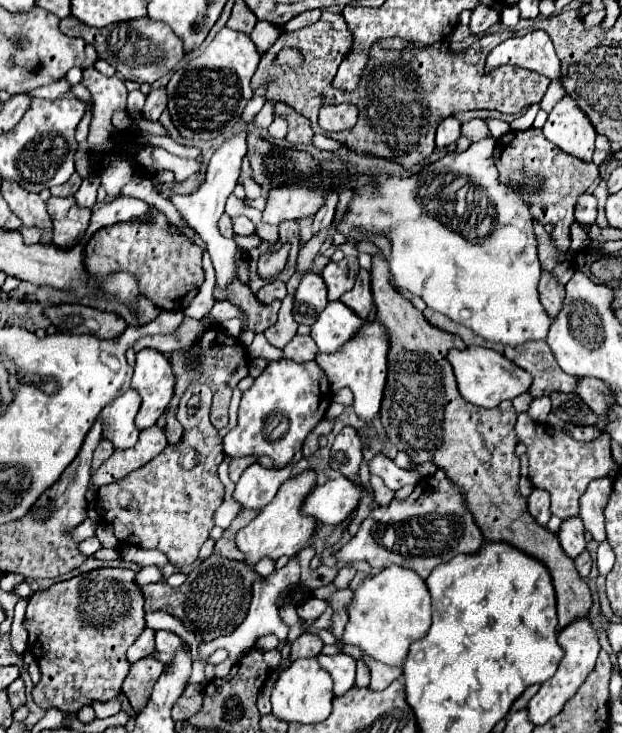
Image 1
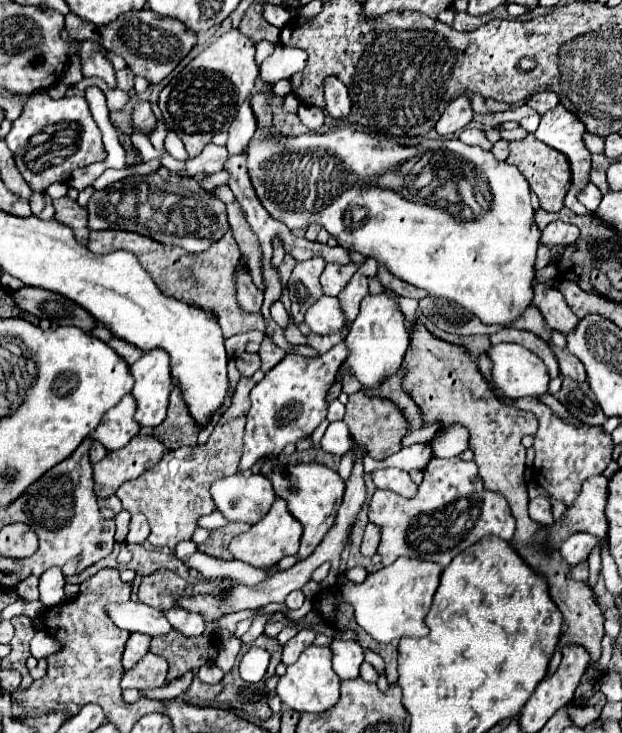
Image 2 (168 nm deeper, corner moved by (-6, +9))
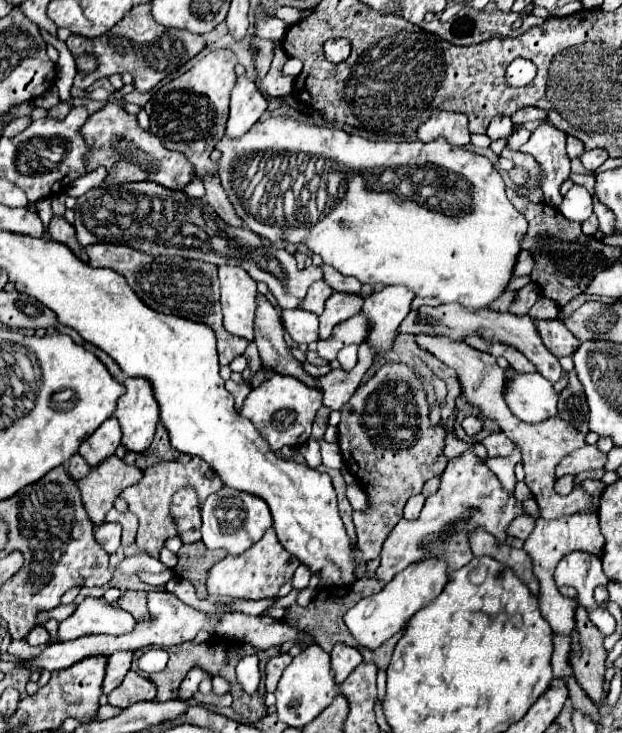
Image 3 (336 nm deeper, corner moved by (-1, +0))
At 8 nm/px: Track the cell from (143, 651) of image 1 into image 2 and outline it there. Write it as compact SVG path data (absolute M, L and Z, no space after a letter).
M131 634L127 644L125 644L125 652L123 652L123 668L129 670L133 668L147 652L149 652L149 642L151 636L147 634Z

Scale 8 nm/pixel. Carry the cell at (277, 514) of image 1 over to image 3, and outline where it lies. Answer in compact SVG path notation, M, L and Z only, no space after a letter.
M274 527L266 529L264 537L254 543L254 547L246 549L242 555L226 555L222 561L218 561L210 573L208 573L208 593L210 595L222 595L222 597L234 597L234 599L266 599L276 597L278 587L290 579L298 567L298 559L290 555L282 543L278 543L278 537L274 535Z

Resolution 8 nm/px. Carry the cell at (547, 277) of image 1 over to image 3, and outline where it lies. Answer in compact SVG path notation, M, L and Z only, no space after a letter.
M538 319L536 327L538 327L538 333L540 333L544 345L556 357L572 355L580 345L580 341L566 329L566 325L560 319Z

